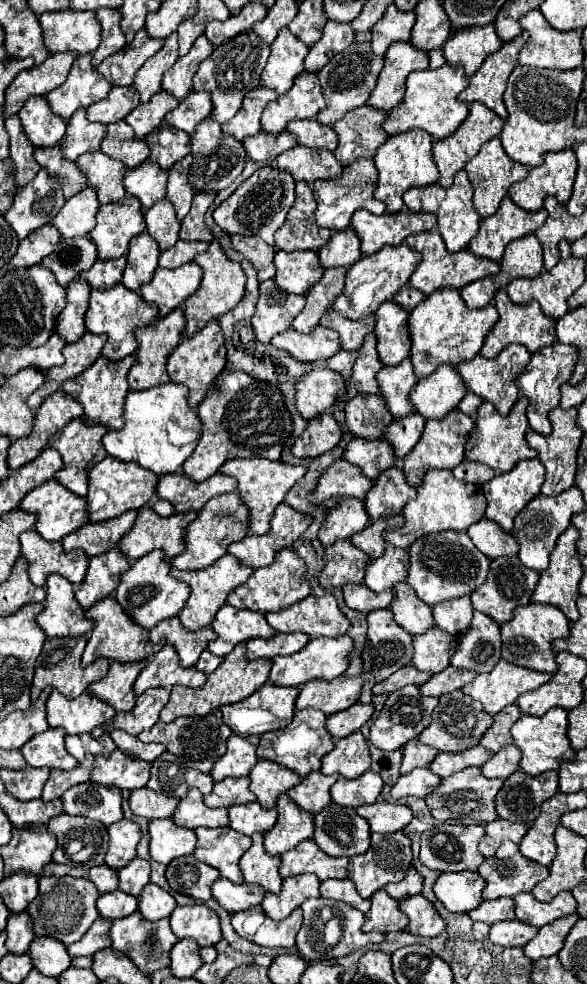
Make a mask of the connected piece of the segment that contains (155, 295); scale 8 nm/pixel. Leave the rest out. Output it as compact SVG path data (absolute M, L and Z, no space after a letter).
M186 263L178 269L158 267L152 281L140 287L144 301L158 305L160 317L166 317L178 305L182 305L200 285L202 267L198 263Z

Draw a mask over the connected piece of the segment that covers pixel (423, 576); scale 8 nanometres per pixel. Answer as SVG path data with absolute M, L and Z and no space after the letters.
M442 531L418 539L410 549L408 583L414 587L418 599L426 605L436 605L448 599L470 595L480 587L490 571L490 557L480 553L466 531Z

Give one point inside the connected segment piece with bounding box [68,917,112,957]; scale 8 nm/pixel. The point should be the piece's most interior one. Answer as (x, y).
(97, 938)

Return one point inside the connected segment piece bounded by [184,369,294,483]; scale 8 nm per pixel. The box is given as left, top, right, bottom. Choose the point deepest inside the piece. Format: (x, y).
(244, 417)

